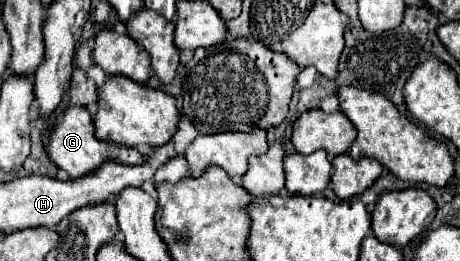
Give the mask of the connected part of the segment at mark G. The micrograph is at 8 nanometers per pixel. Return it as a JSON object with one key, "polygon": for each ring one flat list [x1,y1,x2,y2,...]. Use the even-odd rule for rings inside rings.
{"polygon":[[71,105,65,109,63,119,51,127,43,143,49,159,59,169,65,169,69,177,81,177,81,173,89,173,89,169,97,169,97,165,101,165,101,161,109,157,109,143,99,141,93,135,93,115,89,115,83,107,77,107,77,105]]}

